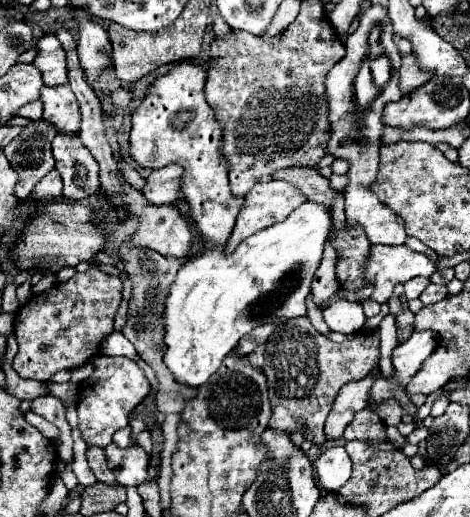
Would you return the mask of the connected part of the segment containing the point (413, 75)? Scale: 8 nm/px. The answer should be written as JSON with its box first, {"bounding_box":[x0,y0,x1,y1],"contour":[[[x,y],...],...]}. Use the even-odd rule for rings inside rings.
{"bounding_box":[398,55,428,95],"contour":[[[408,55],[408,57],[402,59],[402,65],[400,65],[398,73],[400,73],[398,87],[400,87],[402,95],[412,93],[414,89],[418,89],[420,85],[424,85],[428,81],[428,73],[420,73],[416,69],[416,61],[412,61],[412,55]]]}

